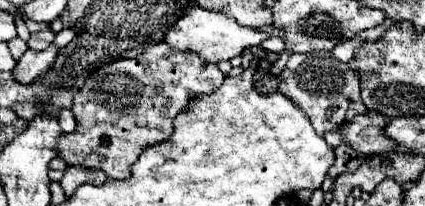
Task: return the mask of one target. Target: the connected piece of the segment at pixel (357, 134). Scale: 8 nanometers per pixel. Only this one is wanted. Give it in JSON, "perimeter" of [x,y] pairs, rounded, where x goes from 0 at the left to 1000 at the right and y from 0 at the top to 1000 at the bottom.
{"perimeter":[[[899,549],[838,558],[800,626],[800,646],[805,665],[819,675],[819,704],[828,723],[838,723],[861,762],[880,743],[913,743],[936,714],[936,694],[904,646],[908,607],[913,607],[913,568]]]}

